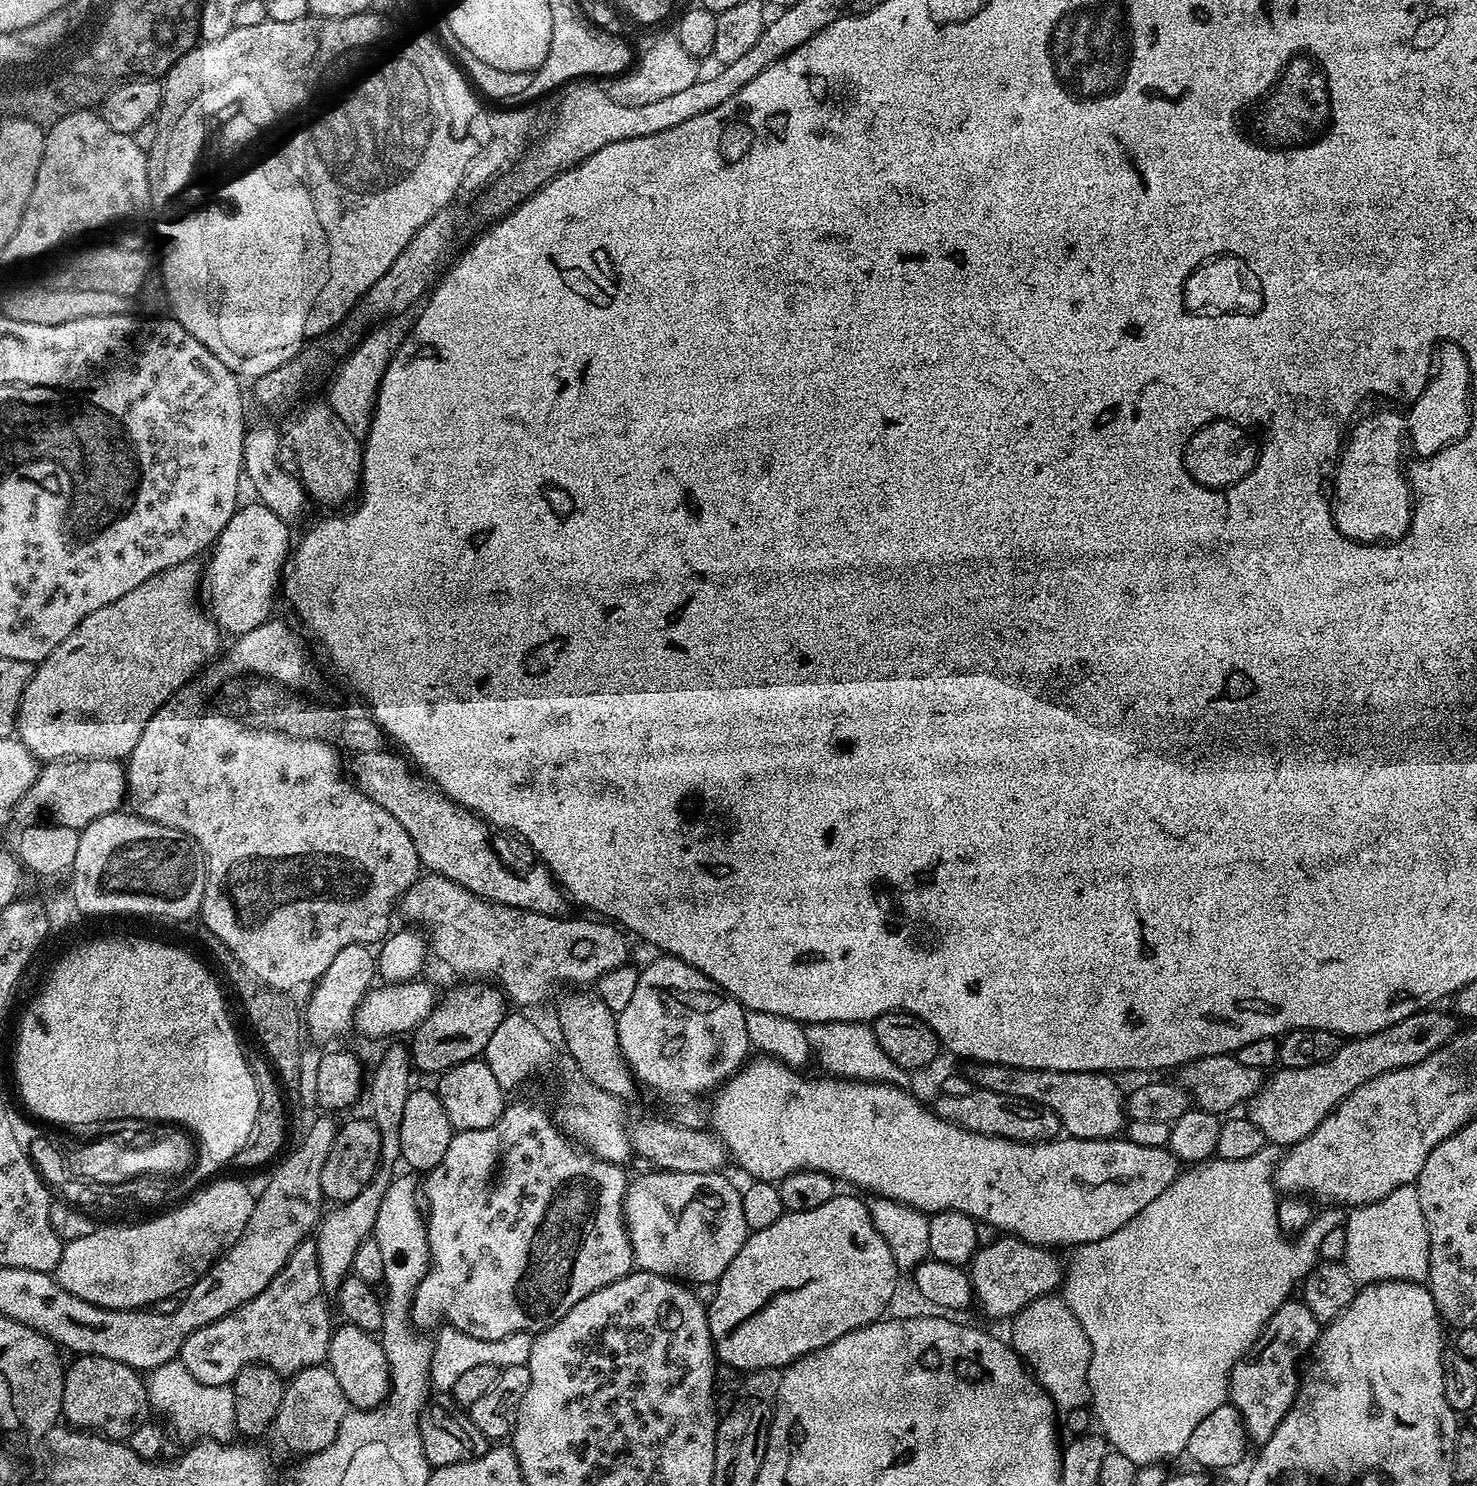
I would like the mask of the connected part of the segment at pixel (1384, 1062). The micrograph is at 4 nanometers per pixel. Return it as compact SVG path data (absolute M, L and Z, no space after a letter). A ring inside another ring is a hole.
M1436 1011L1416 1012L1394 1026L1386 1026L1386 1030L1349 1039L1341 1043L1338 1054L1334 1054L1334 1058L1326 1058L1326 1062L1302 1066L1298 1070L1280 1068L1273 1071L1248 1101L1248 1120L1262 1130L1269 1145L1291 1146L1302 1142L1302 1138L1310 1135L1347 1096L1358 1090L1358 1086L1387 1072L1414 1066L1447 1044L1458 1031L1458 1020L1447 1011Z

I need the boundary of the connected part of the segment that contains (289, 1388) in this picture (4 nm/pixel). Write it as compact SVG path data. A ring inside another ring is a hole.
M312 1364L295 1372L285 1383L282 1394L282 1406L278 1406L278 1414L274 1421L274 1432L284 1439L288 1448L299 1454L311 1454L326 1450L334 1438L338 1438L338 1426L342 1426L342 1418L350 1410L350 1405L342 1386L338 1386L338 1378L324 1364Z

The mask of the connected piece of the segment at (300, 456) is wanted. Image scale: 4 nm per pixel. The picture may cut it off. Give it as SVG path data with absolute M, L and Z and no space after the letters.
M327 402L310 405L289 426L286 444L296 456L298 477L315 503L317 500L320 504L344 504L359 493L361 441L353 436Z

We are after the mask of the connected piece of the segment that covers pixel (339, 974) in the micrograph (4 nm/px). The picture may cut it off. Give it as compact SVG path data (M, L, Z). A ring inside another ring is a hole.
M355 944L340 950L311 989L313 992L307 1006L304 1006L304 1024L307 1033L309 1030L314 1039L326 1042L342 1035L348 1028L350 1030L355 1021L357 1007L373 985L377 970L377 957L367 945Z

